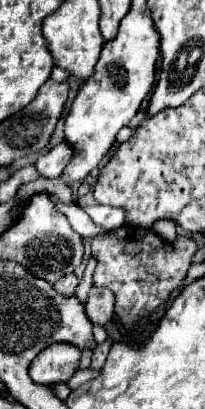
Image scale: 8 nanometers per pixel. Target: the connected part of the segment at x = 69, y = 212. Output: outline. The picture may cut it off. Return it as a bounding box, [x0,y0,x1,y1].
[51,195,107,241]

